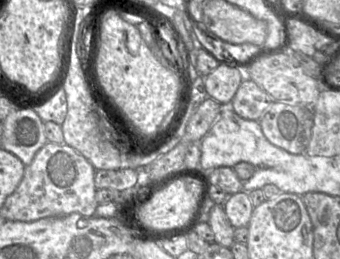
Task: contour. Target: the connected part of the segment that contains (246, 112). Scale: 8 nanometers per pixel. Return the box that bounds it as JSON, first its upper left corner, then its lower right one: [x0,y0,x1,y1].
[230,77,279,121]

